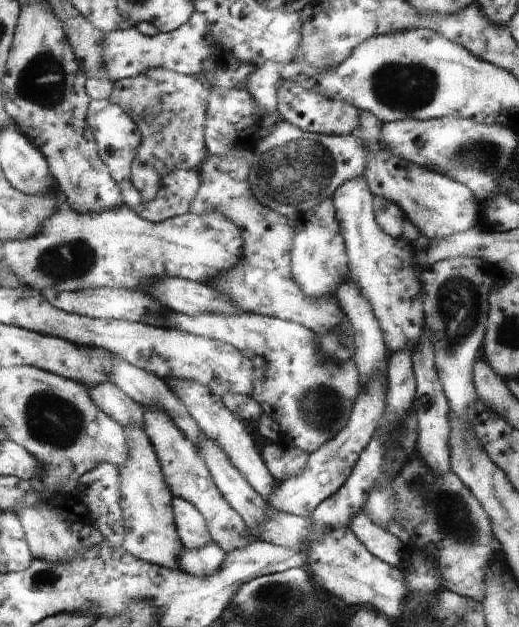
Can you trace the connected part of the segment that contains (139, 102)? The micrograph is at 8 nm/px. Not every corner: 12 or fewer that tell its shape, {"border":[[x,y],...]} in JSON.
{"border":[[161,67],[112,83],[139,127],[129,177],[153,200],[207,158],[210,90]]}

